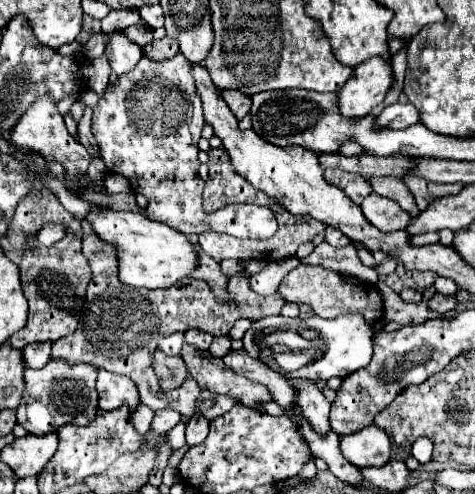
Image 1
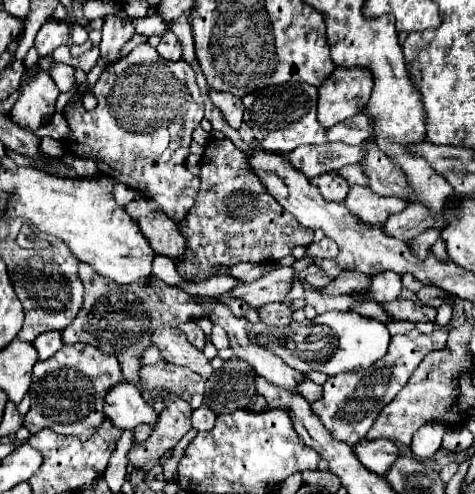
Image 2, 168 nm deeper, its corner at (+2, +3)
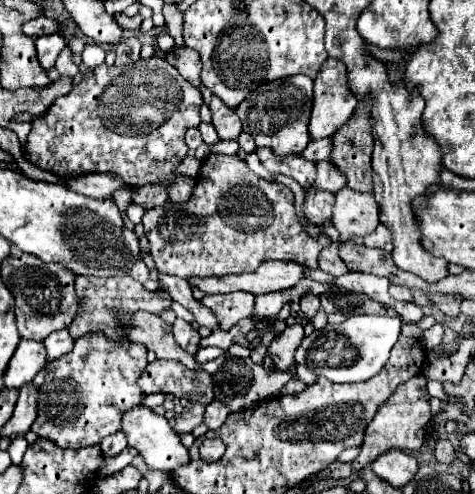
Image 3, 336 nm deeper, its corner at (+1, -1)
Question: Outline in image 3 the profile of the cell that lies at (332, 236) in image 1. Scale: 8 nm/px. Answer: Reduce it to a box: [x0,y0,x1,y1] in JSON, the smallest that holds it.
[319,243,347,277]

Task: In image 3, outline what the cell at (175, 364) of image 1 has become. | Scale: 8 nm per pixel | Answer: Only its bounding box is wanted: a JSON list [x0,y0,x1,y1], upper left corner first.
[173,402,203,435]

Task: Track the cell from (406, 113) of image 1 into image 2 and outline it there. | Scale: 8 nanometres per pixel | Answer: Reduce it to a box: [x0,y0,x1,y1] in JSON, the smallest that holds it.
[328,115,372,145]

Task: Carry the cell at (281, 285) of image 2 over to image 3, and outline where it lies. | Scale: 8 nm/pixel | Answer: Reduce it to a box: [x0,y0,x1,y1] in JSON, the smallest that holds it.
[201,291,255,331]

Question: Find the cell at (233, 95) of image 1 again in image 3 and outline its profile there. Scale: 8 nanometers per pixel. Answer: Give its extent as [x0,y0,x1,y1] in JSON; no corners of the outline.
[211,97,241,139]

